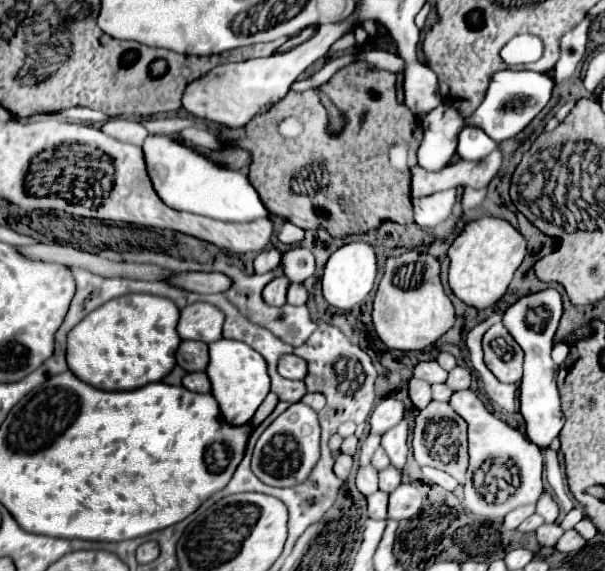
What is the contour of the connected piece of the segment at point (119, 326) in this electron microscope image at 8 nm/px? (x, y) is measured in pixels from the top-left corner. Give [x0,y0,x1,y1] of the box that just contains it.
[67,293,181,391]

